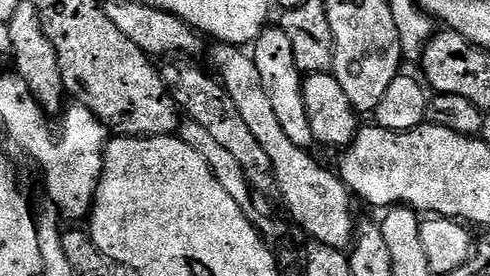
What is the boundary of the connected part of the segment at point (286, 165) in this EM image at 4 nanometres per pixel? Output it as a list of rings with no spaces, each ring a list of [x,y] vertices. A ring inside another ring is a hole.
[[[218,43],[213,47],[215,49],[211,51],[210,57],[218,68],[217,76],[228,91],[232,103],[236,103],[236,111],[240,111],[240,116],[244,118],[244,123],[248,123],[252,135],[256,135],[256,143],[264,147],[264,155],[268,155],[274,168],[277,192],[282,192],[282,201],[286,204],[291,219],[307,233],[307,238],[333,249],[349,250],[356,232],[355,202],[342,178],[333,168],[325,169],[320,162],[313,161],[307,150],[296,147],[296,143],[292,143],[288,135],[284,135],[280,123],[276,123],[272,102],[268,95],[264,95],[264,87],[260,87],[260,74],[256,71],[253,56],[245,48],[236,45]]]

